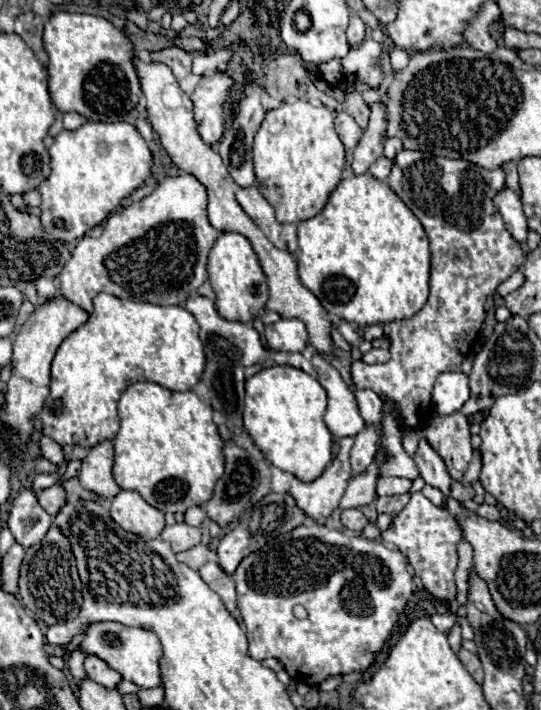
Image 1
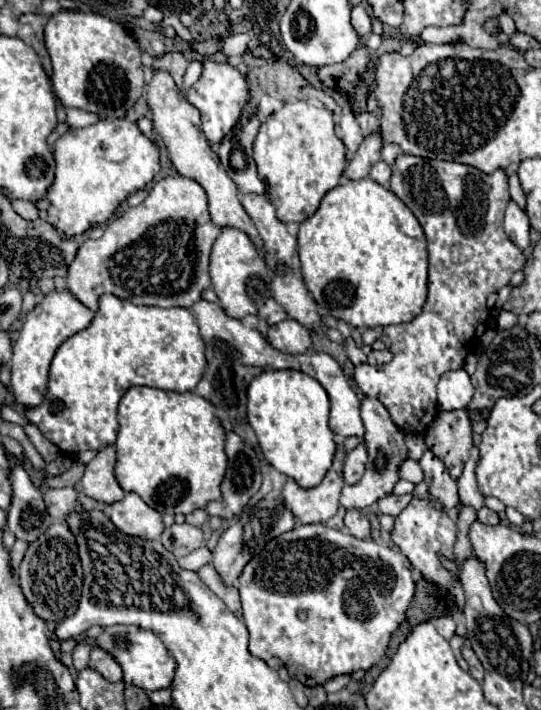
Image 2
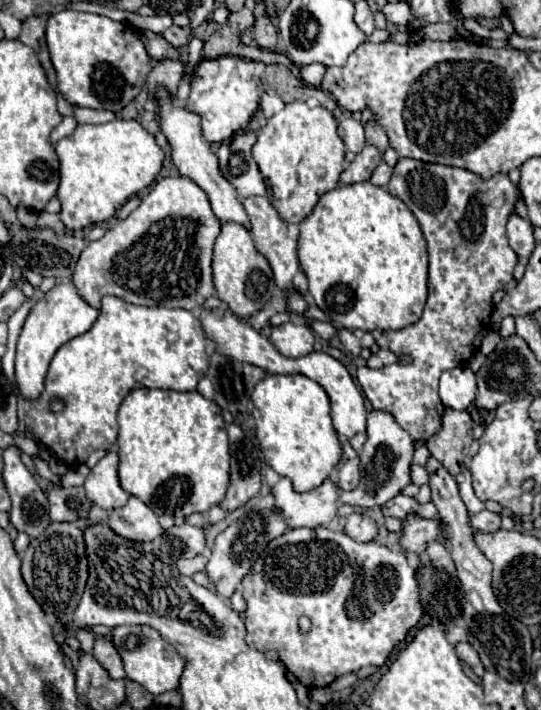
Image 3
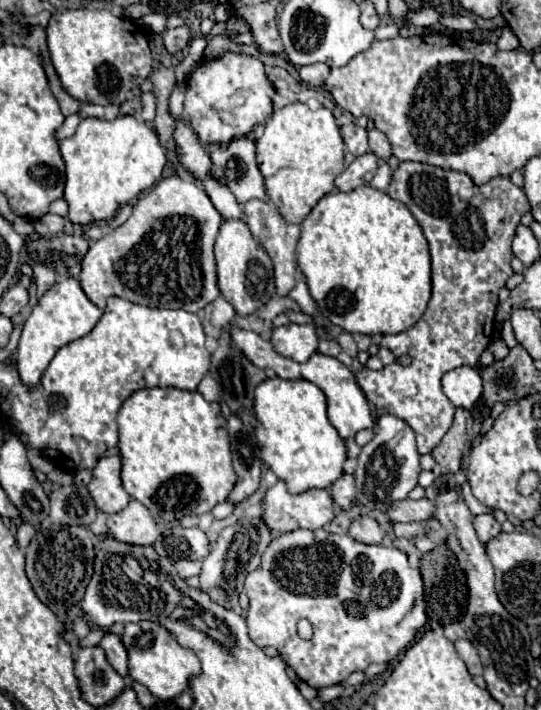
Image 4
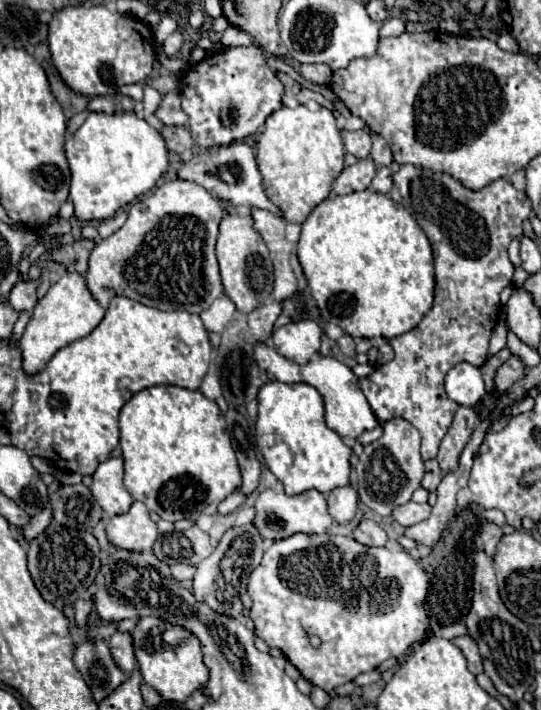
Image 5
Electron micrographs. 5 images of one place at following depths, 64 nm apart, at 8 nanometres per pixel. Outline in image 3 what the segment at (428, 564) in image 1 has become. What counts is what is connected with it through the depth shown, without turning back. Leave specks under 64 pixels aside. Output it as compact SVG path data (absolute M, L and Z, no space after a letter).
M408 516L404 520L404 530L400 534L400 544L406 550L424 554L426 542L428 540L436 540L438 538L438 530L440 530L440 524L434 522L434 520L424 520L424 518L418 518L418 516Z

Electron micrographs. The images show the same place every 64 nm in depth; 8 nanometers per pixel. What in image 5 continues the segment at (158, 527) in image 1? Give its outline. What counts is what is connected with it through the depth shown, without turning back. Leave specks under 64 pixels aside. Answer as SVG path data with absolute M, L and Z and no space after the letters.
M134 502L126 514L112 516L106 522L108 540L128 552L148 552L158 538L158 526L150 520L150 512L142 502Z

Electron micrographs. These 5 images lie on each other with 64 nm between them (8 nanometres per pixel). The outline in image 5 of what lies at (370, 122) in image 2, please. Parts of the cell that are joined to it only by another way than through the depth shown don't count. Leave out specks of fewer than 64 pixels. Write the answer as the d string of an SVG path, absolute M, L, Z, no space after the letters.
M372 134L372 152L370 152L370 158L374 160L374 164L378 168L392 164L392 152L390 152L386 140L376 136L376 134Z

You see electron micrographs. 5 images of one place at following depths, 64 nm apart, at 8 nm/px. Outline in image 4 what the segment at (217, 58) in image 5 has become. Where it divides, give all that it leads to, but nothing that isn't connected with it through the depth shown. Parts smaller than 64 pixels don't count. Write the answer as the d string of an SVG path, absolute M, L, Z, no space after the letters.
M226 52L220 58L202 60L186 82L184 118L190 122L202 144L226 144L250 134L256 124L264 124L272 114L276 88L270 82L264 64L248 54Z

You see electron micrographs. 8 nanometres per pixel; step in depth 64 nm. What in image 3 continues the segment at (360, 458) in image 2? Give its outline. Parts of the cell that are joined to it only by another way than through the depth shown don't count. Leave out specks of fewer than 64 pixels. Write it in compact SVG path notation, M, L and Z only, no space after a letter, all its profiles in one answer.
M354 458L354 460L348 460L340 466L338 474L334 476L334 484L338 486L338 490L354 490L356 484L360 482L360 470L358 470L358 464L360 460Z

